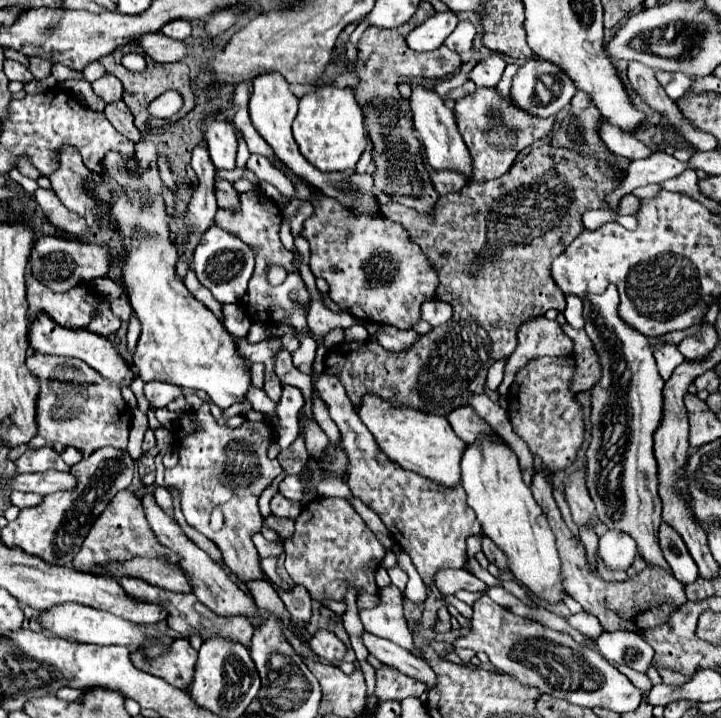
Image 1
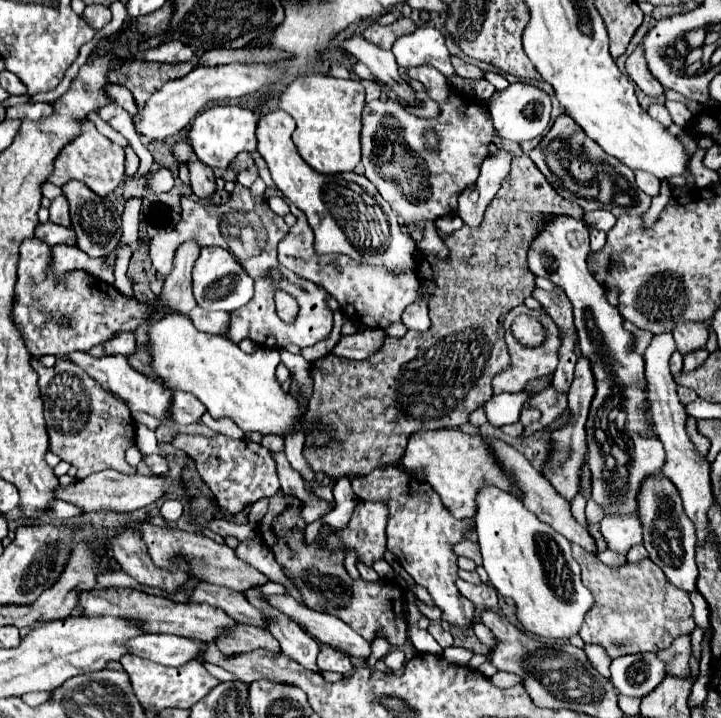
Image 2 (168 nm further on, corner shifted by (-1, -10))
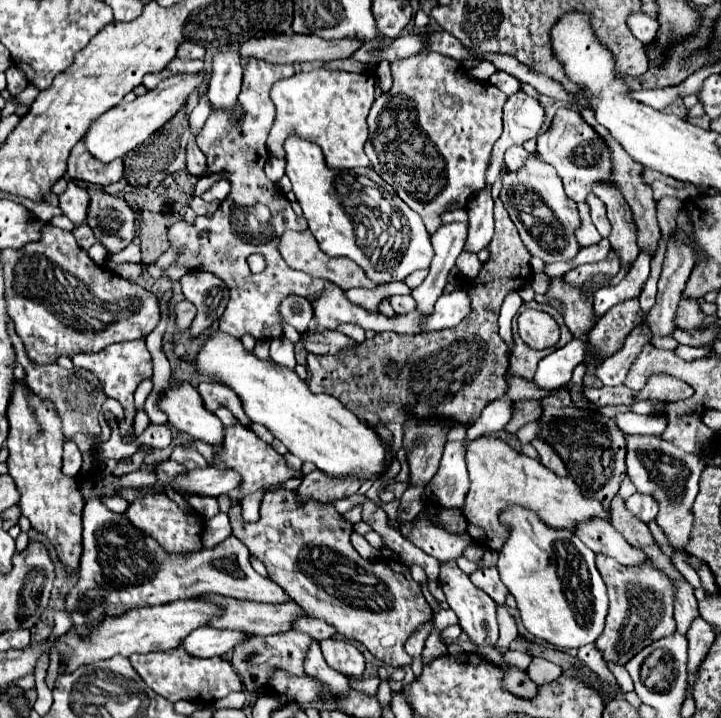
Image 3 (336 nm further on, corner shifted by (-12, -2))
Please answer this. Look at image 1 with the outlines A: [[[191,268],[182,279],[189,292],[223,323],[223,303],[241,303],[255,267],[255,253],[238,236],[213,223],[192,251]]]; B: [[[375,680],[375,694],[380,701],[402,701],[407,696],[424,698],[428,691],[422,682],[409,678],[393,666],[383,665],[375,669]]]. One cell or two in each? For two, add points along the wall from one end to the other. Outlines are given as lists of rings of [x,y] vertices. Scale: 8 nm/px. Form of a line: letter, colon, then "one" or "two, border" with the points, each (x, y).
A: two, border (192, 267), (197, 279), (222, 303)
B: one

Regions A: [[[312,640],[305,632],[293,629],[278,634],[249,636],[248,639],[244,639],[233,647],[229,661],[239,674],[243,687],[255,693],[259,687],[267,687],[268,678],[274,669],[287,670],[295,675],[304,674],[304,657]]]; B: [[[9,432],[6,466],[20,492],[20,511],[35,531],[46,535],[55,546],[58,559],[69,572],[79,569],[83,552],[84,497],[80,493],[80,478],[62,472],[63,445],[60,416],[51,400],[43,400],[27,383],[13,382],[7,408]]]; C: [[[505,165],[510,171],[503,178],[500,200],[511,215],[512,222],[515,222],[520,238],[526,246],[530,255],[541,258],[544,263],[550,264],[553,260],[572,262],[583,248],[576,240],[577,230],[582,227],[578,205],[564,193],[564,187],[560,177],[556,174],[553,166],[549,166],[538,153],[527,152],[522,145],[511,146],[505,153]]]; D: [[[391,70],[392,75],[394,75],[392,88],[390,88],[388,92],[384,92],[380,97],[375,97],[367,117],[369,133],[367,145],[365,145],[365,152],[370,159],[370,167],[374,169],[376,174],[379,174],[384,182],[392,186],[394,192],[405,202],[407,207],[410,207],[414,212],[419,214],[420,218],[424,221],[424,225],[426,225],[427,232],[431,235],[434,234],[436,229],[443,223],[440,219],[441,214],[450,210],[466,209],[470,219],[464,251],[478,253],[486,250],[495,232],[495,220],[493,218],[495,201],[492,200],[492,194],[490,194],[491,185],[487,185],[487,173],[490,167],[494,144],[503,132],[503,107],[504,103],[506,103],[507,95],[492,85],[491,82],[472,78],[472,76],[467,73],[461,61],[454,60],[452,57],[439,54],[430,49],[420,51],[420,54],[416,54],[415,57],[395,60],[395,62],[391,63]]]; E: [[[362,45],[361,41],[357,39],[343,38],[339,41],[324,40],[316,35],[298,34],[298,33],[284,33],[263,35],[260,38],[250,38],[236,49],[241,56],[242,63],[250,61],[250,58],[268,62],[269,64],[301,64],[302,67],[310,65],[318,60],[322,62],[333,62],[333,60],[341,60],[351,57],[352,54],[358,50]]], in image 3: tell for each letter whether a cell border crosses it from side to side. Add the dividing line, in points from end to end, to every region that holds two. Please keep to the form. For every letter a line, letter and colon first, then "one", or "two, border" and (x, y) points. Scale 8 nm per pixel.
A: one
B: one
C: two, border (538, 157), (531, 156), (518, 169), (510, 172)
D: two, border (487, 185), (477, 190), (467, 200), (466, 209)
E: one

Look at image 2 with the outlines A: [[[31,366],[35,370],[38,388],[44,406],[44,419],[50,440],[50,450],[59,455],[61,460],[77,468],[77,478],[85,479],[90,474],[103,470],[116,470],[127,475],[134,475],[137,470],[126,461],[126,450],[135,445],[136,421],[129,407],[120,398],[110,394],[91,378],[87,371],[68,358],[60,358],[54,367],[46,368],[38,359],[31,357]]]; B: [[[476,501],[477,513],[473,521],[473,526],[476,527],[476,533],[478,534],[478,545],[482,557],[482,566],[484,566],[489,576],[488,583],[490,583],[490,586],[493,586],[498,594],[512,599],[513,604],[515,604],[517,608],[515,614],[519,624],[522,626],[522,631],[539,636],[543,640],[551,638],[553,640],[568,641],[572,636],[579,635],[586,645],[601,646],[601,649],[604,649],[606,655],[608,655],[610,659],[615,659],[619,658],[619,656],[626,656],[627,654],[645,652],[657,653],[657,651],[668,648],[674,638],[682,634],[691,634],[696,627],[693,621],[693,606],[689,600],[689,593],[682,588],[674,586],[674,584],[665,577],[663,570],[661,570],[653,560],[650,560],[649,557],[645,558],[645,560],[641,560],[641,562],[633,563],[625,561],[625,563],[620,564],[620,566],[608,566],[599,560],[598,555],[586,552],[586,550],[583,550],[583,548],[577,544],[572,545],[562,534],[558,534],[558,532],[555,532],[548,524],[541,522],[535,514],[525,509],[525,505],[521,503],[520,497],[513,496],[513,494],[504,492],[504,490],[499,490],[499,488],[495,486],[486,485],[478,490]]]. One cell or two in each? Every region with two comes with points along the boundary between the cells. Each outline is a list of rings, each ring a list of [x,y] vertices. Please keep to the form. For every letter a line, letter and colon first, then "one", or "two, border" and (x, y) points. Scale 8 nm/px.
A: one
B: two, border (572, 545), (581, 580), (594, 600), (578, 634)

